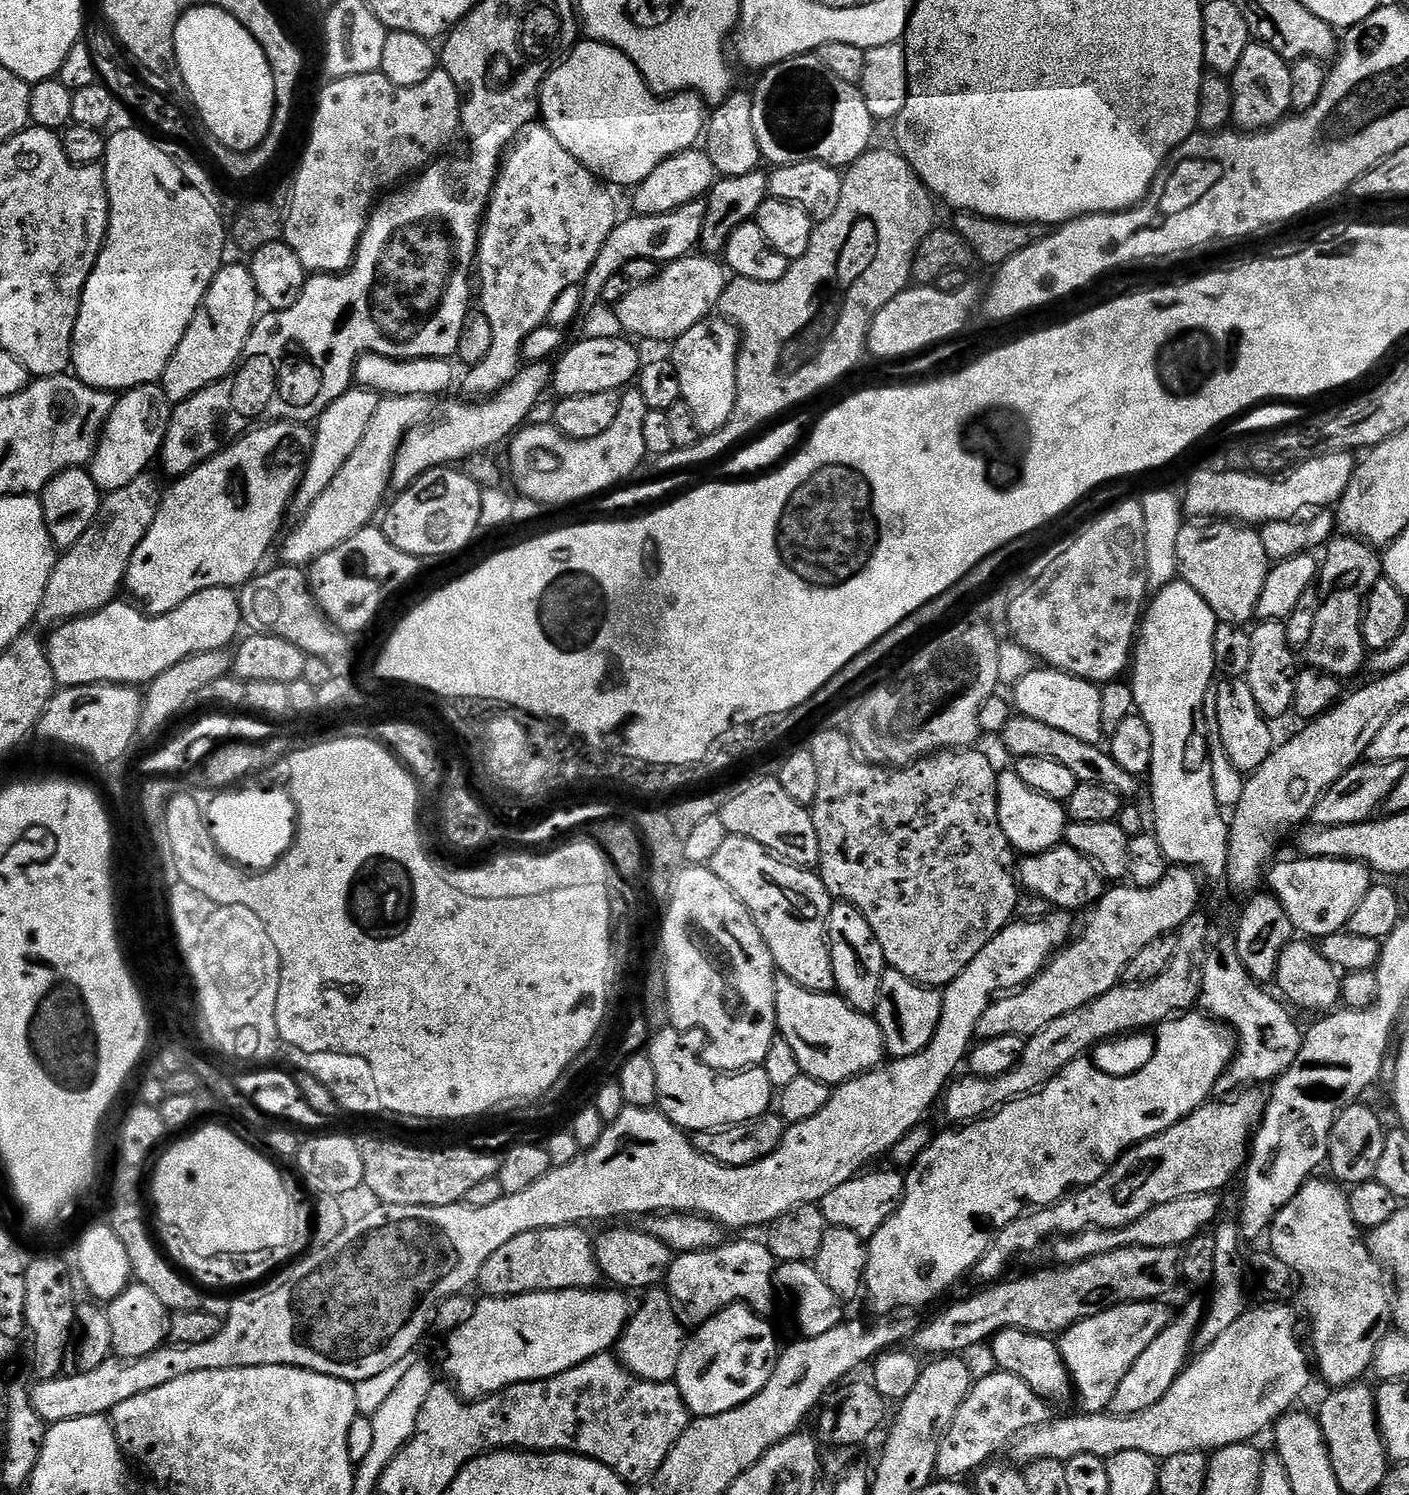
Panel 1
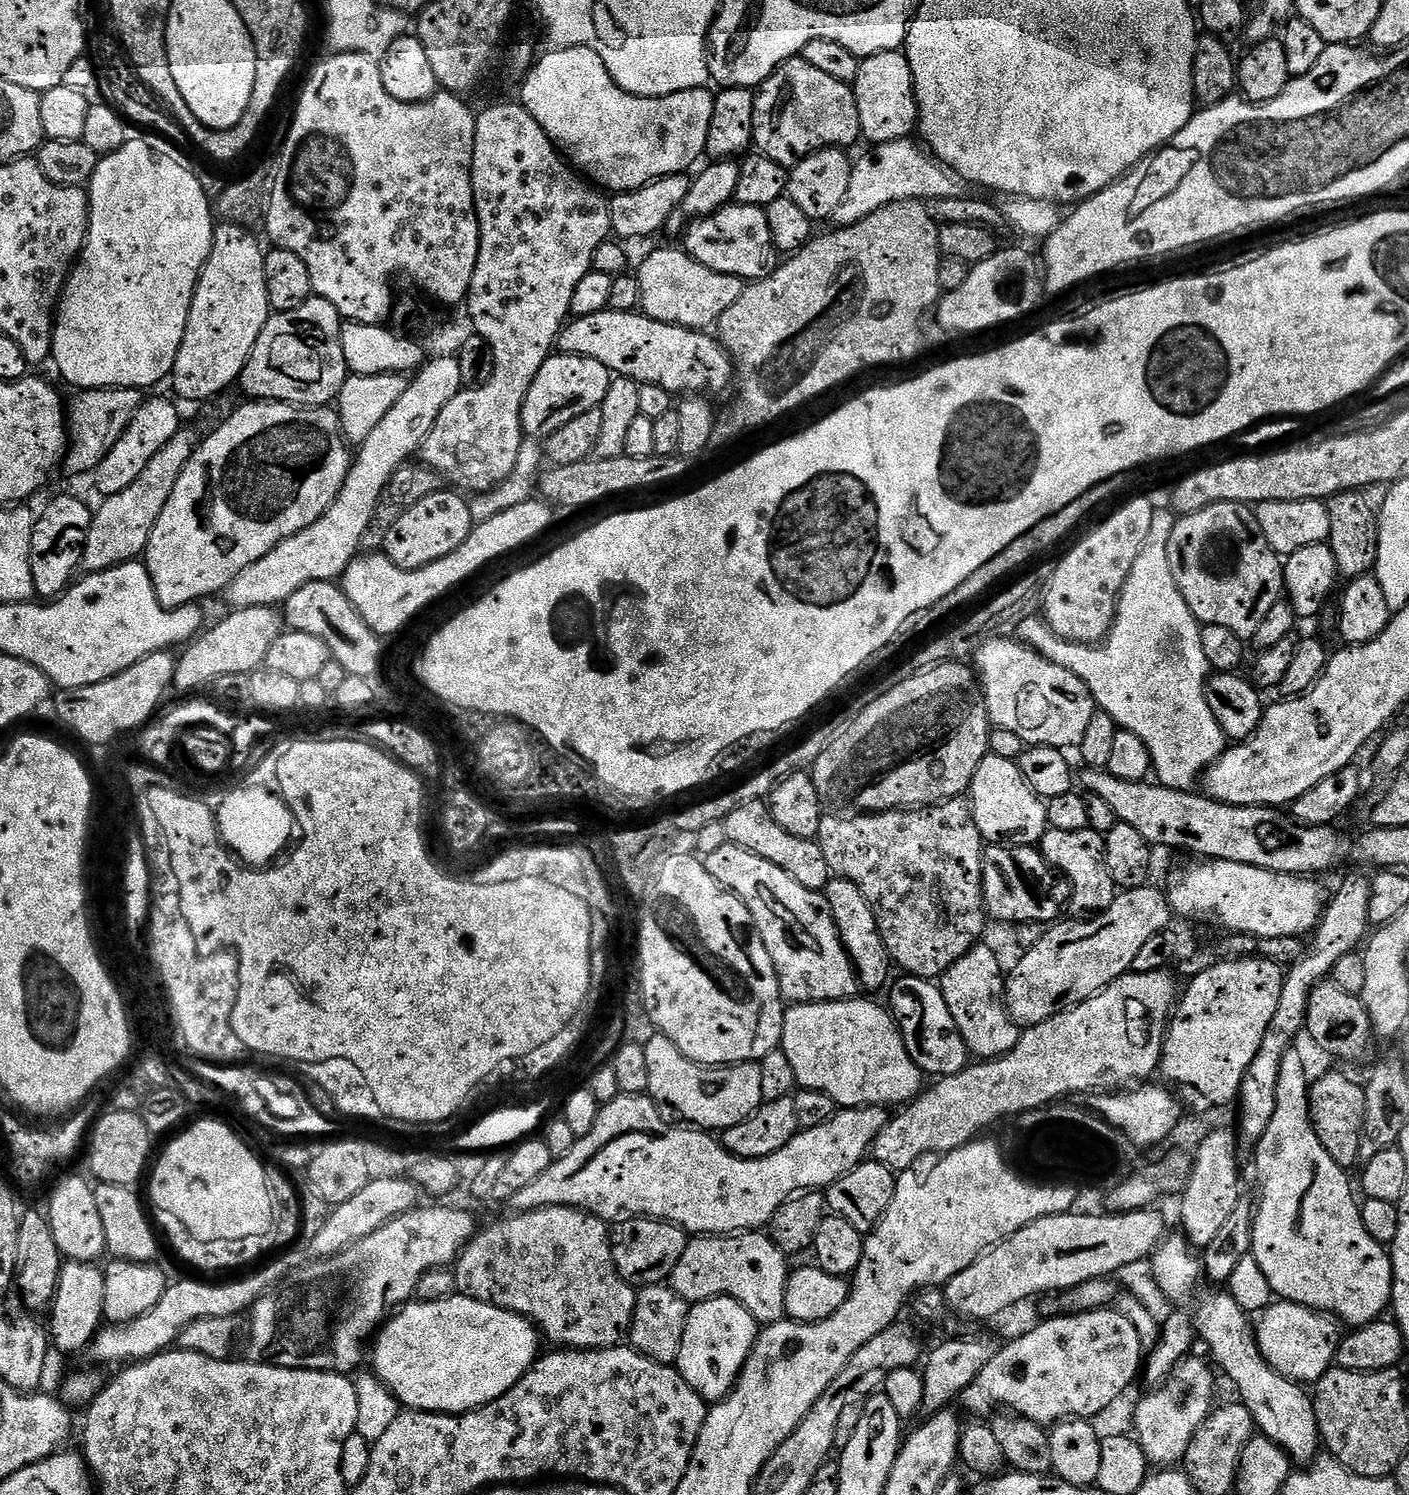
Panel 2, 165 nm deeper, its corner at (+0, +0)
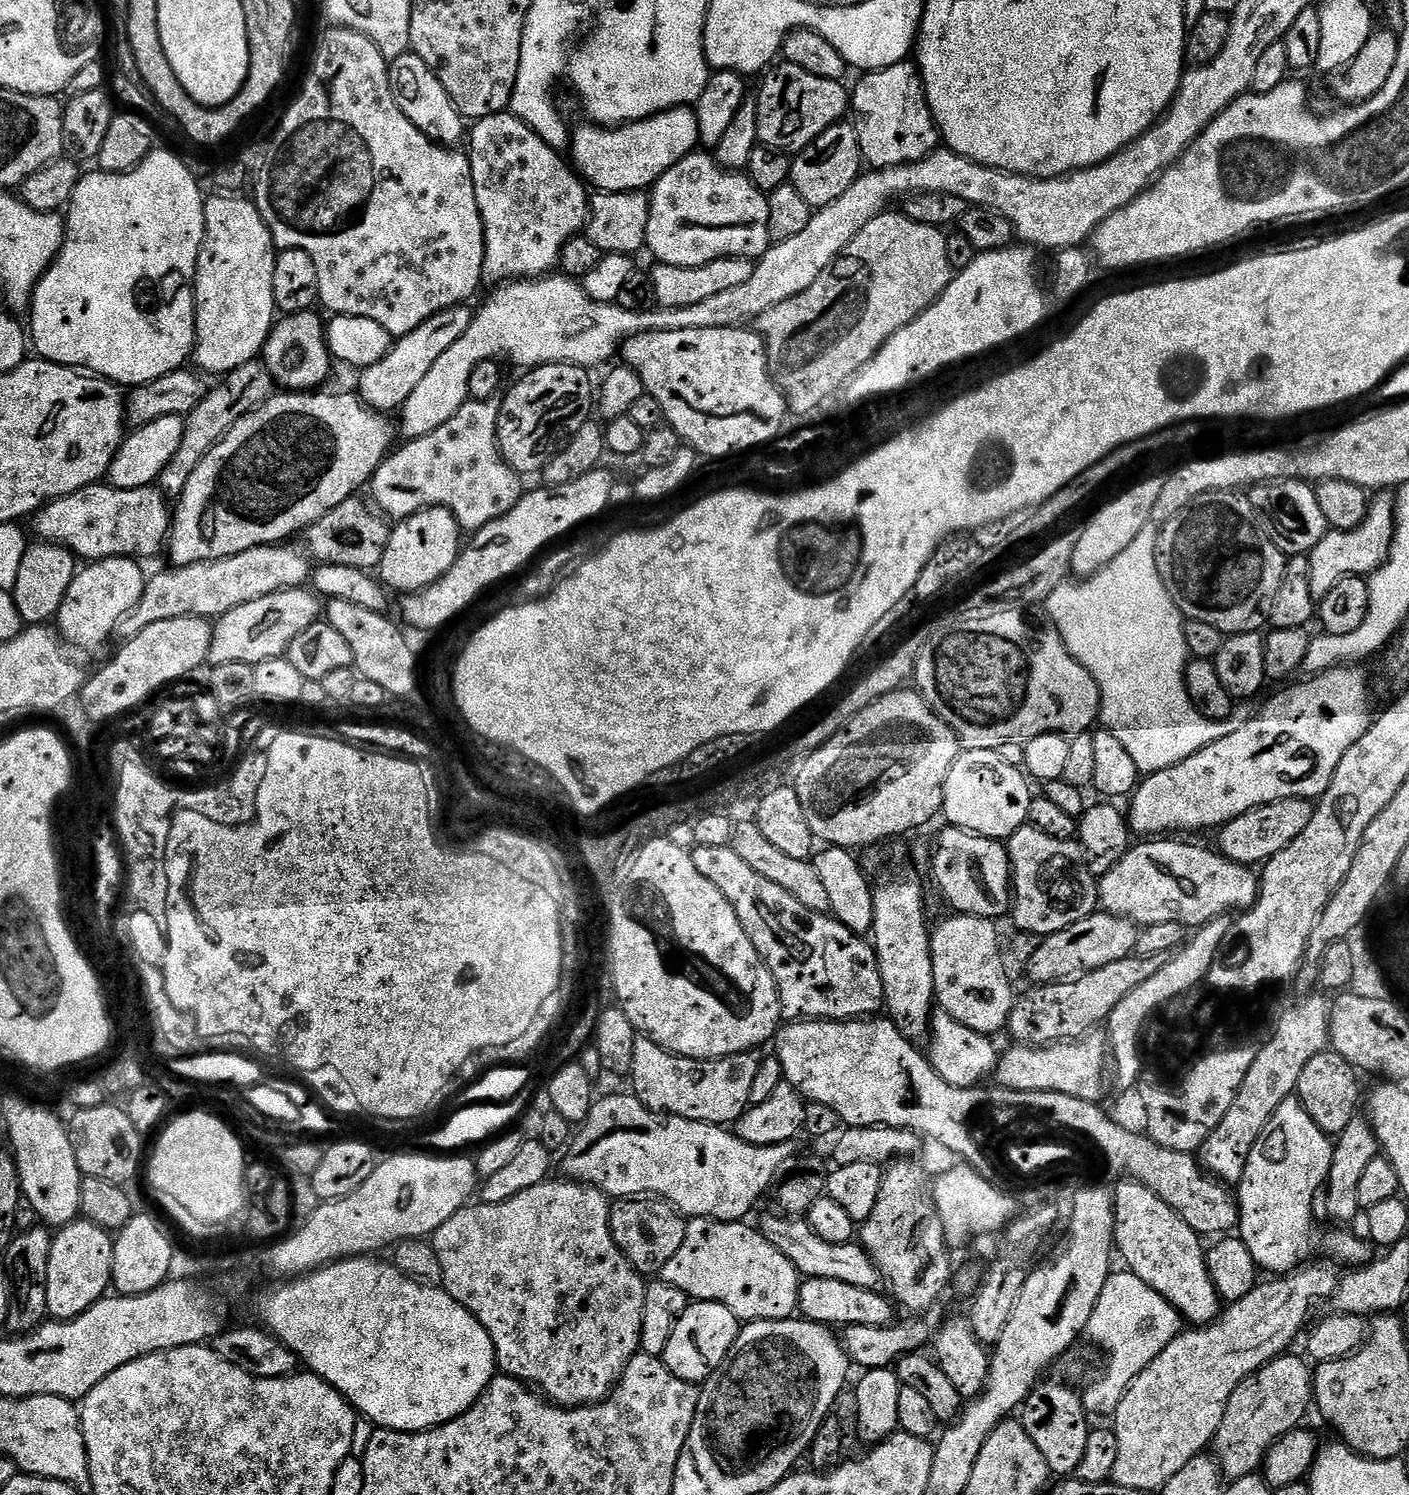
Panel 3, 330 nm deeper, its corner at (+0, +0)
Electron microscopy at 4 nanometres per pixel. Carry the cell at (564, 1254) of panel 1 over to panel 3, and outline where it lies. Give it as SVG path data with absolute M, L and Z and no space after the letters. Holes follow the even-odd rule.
M549 1178L538 1186L530 1186L530 1190L522 1190L522 1194L510 1198L510 1202L469 1203L459 1208L450 1218L446 1218L442 1226L438 1226L438 1230L430 1237L430 1243L434 1254L438 1254L438 1263L442 1265L444 1291L450 1294L450 1298L454 1298L454 1302L470 1310L470 1314L474 1314L474 1318L482 1322L486 1334L490 1334L490 1342L494 1342L496 1351L497 1369L505 1376L512 1376L515 1380L535 1386L551 1403L561 1408L586 1408L589 1404L598 1404L608 1399L612 1389L624 1375L624 1367L641 1351L642 1306L646 1302L646 1280L634 1270L626 1254L622 1254L622 1250L618 1250L614 1242L610 1230L612 1204L609 1197L590 1184L577 1184L567 1178L559 1179Z

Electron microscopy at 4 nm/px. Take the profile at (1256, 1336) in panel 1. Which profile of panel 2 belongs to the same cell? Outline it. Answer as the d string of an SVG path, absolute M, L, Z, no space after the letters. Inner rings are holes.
M1289 1300L1269 1304L1259 1313L1254 1327L1260 1355L1271 1368L1281 1369L1284 1375L1304 1386L1315 1385L1333 1367L1336 1347L1342 1339L1342 1328L1335 1316Z

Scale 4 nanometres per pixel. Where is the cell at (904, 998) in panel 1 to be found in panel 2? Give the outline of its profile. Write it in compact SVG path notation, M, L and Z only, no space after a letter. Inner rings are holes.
M900 974L891 981L887 992L887 1007L900 1028L902 1042L906 1042L910 1058L914 1058L921 1072L929 1077L939 1078L958 1074L968 1067L968 1047L954 1022L954 1017L950 1014L950 1006L946 1006L946 998L942 998L939 983L923 980L920 976Z

